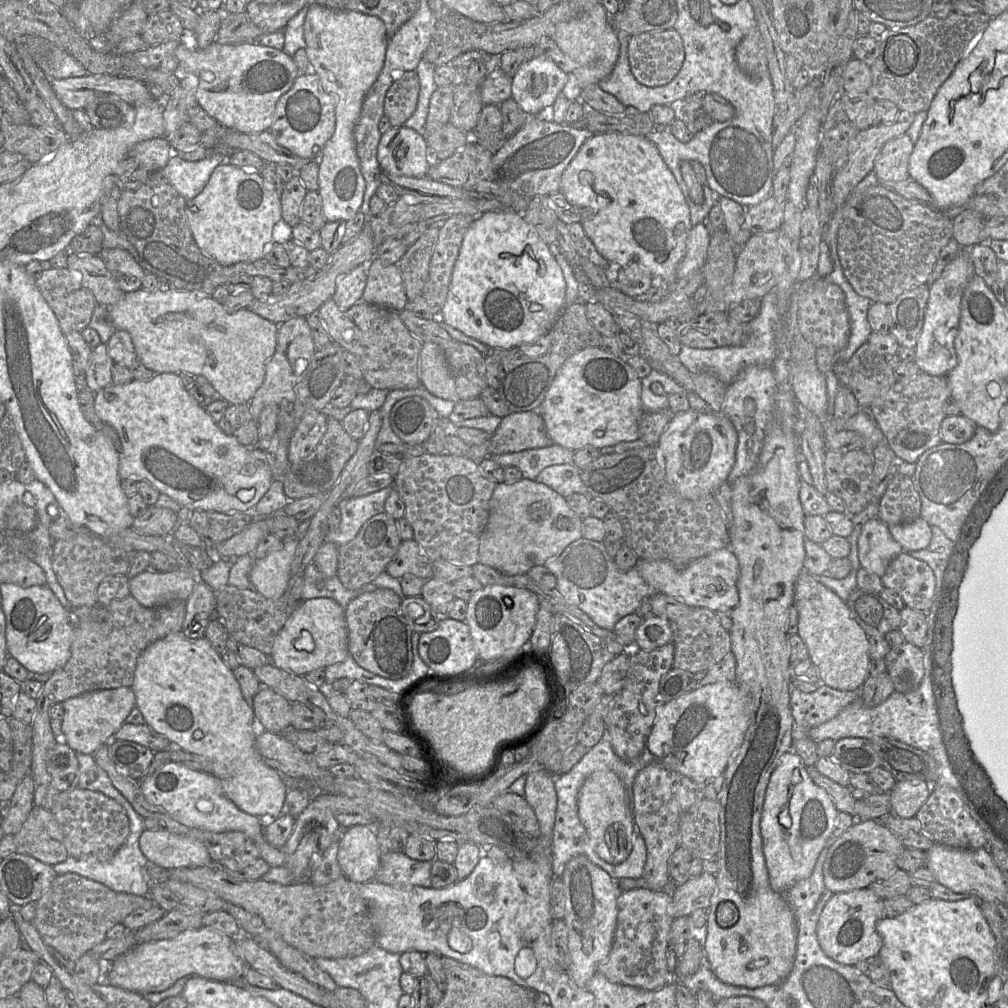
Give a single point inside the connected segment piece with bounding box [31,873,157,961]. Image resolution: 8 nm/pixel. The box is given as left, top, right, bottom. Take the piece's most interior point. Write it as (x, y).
(74, 914)

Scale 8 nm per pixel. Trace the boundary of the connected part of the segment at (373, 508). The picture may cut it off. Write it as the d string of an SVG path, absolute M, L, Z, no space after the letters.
M393 485L365 496L350 497L342 501L339 504L340 526L335 531L328 531L325 541L342 546L354 539L370 518L385 512L384 504L392 490Z

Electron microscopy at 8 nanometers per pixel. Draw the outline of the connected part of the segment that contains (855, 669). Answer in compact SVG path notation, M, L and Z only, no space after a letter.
M803 569L795 583L793 606L799 616L797 633L807 647L821 683L841 691L861 689L869 677L868 636L852 617L847 604Z

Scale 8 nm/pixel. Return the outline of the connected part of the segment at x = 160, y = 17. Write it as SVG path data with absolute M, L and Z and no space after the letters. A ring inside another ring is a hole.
M165 9L147 19L141 37L148 46L159 45L172 40L180 40L184 28L180 19L170 9Z

